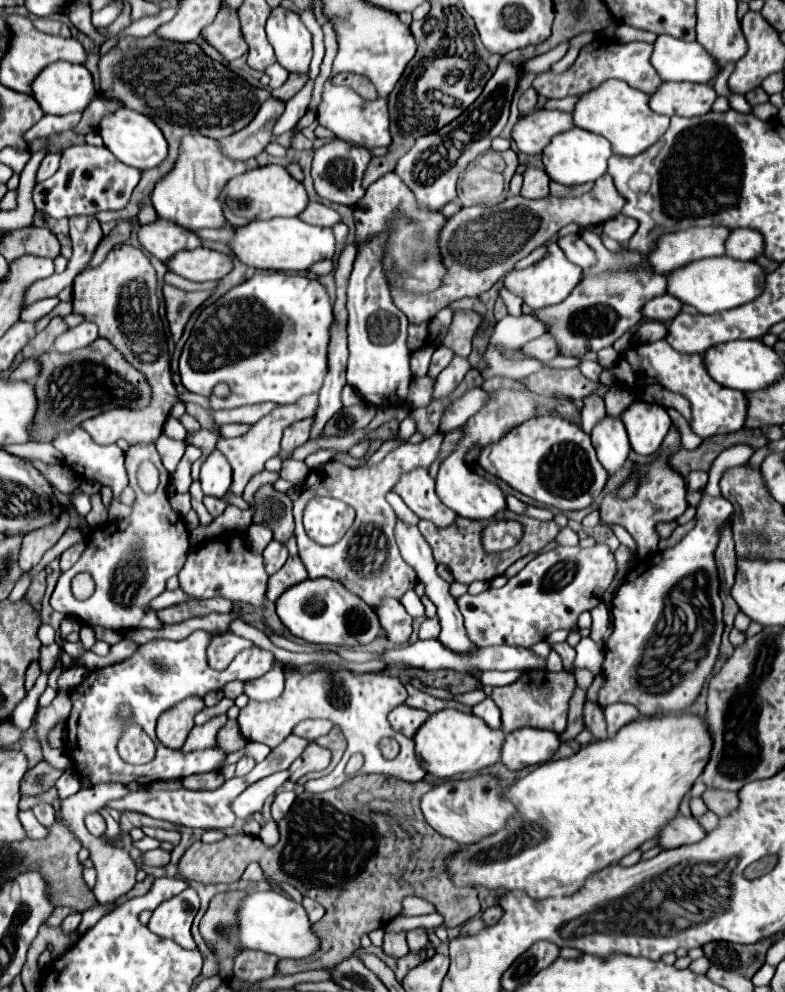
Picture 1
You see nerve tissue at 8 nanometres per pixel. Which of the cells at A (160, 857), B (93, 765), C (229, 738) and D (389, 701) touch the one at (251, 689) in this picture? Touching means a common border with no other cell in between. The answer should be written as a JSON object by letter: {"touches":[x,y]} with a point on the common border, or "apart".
{"A":"apart","B":{"touches":[266,673]},"C":"apart","D":{"touches":[278,696]}}

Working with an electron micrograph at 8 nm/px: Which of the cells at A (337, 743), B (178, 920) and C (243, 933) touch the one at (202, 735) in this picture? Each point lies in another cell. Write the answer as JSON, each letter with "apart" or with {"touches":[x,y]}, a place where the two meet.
{"A":"apart","B":"apart","C":"apart"}

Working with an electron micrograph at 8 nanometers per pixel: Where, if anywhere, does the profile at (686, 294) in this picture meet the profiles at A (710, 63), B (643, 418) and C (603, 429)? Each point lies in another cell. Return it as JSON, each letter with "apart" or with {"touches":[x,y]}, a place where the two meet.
{"A":"apart","B":"apart","C":"apart"}

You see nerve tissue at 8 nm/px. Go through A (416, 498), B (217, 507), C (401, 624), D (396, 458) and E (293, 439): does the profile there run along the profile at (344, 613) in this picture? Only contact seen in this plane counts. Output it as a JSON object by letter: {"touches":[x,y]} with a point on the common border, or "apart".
{"A":"apart","B":"apart","C":{"touches":[379,621]},"D":{"touches":[351,592]},"E":"apart"}

